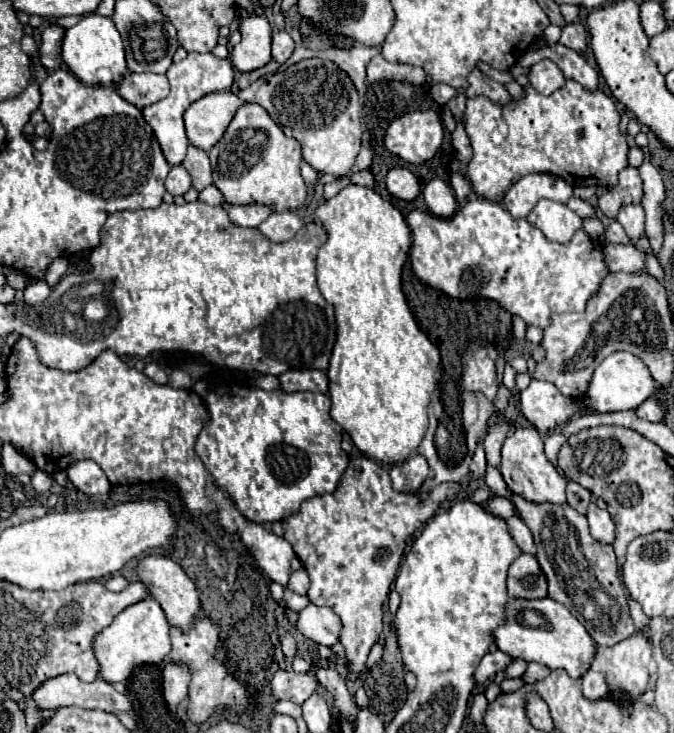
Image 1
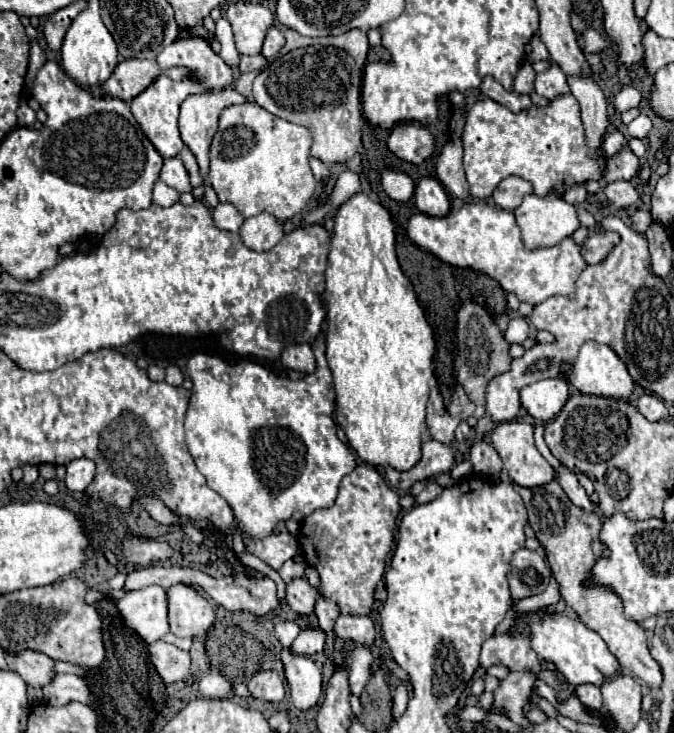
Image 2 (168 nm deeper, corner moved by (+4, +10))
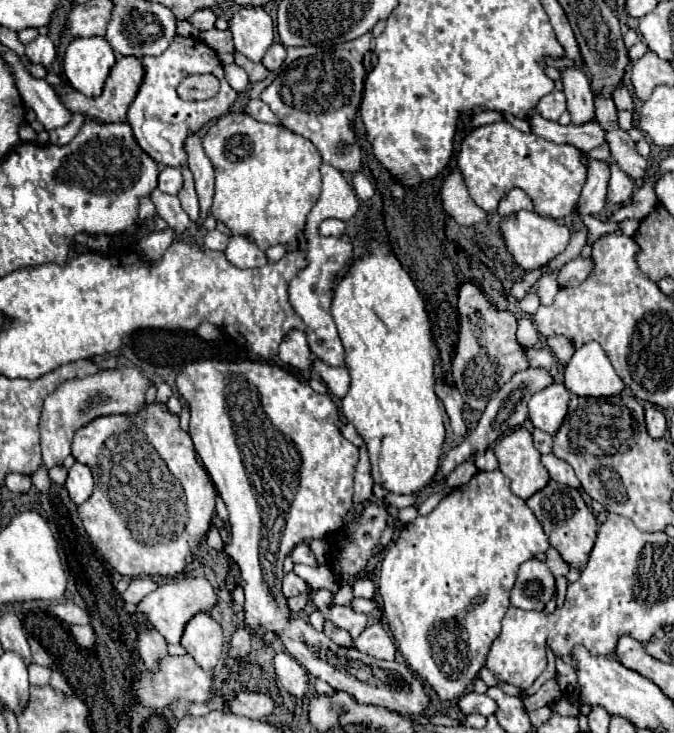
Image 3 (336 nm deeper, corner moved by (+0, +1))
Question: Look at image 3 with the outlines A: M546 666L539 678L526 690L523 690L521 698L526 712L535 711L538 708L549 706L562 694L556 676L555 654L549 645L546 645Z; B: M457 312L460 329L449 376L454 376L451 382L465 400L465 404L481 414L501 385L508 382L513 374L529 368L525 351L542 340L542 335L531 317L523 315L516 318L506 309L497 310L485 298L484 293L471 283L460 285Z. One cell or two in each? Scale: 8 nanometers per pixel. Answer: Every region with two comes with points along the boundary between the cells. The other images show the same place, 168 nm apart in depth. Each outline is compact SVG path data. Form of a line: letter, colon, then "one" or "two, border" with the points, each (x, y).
A: two, border (554, 678), (548, 679), (534, 693), (523, 699)
B: two, border (518, 318), (516, 320), (515, 338), (525, 350)

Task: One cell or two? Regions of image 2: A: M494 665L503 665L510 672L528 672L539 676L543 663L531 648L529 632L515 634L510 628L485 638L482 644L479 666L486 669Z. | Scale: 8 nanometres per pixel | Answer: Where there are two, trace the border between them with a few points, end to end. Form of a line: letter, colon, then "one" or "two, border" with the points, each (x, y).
A: one

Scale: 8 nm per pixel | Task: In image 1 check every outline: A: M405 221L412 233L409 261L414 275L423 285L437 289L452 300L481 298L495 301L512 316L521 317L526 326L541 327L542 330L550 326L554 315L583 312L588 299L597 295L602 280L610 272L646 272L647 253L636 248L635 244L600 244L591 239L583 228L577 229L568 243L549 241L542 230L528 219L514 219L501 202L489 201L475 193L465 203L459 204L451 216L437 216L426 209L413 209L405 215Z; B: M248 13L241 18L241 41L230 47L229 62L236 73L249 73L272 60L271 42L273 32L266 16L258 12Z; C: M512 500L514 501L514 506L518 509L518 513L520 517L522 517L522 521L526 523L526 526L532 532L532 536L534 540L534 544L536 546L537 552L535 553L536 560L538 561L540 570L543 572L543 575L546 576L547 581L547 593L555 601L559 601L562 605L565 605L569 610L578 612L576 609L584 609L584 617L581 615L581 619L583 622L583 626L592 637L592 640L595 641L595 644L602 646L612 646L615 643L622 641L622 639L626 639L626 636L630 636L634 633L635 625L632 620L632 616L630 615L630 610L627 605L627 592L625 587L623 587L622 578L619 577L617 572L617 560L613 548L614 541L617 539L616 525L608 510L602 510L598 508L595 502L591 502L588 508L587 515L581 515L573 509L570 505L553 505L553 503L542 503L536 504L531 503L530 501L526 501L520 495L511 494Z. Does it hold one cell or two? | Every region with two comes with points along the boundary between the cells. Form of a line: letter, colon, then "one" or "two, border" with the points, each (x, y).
A: two, border (603, 244), (602, 252), (605, 264), (610, 271)
B: one
C: two, border (584, 516), (587, 518), (589, 533), (596, 540), (612, 545)

